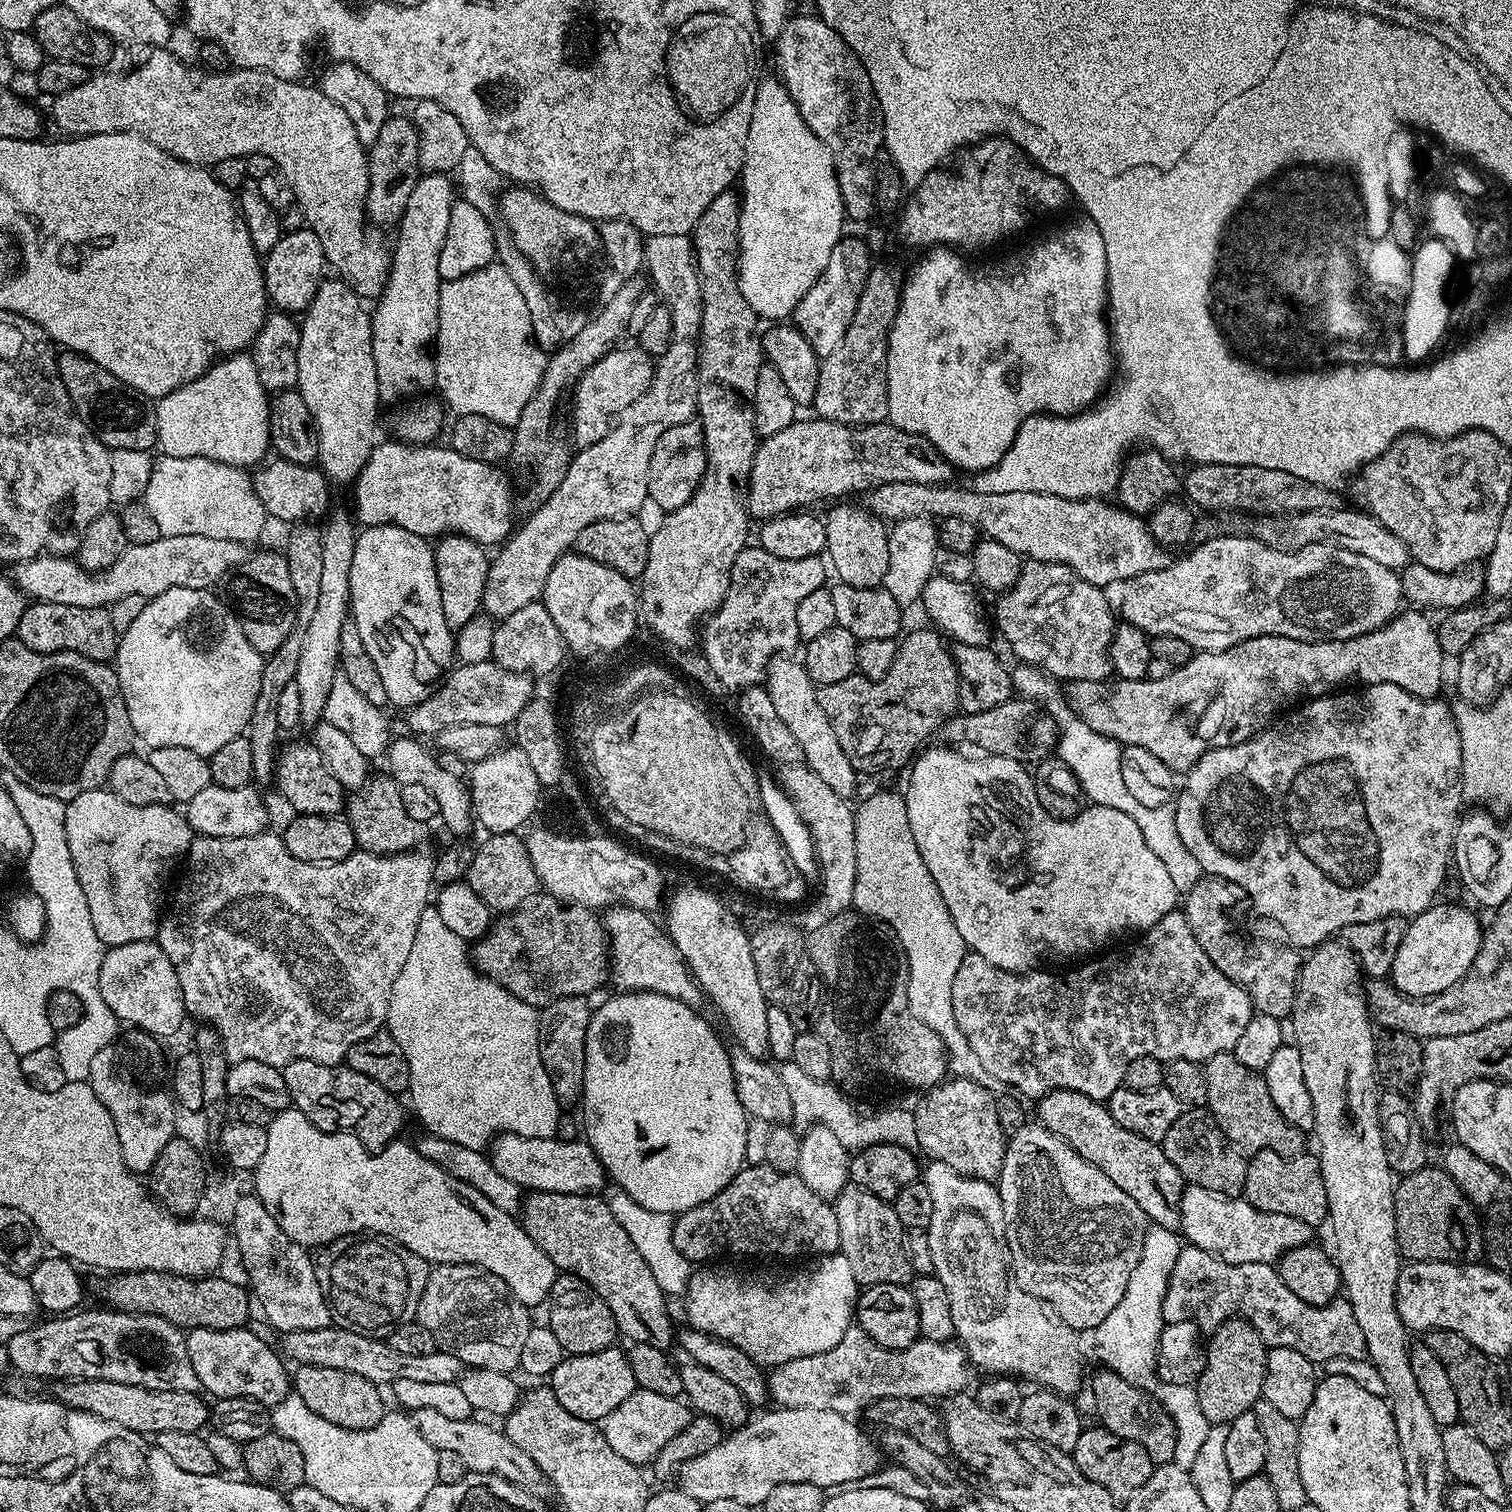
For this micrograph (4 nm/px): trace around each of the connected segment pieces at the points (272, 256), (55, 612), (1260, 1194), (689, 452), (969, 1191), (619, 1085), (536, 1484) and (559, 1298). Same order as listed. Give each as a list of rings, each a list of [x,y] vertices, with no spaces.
[[[304,227],[298,231],[283,233],[274,249],[265,253],[262,263],[269,301],[279,311],[289,314],[306,312],[318,286],[323,283],[327,267],[322,242],[312,229]]]
[[[41,600],[25,607],[16,627],[15,639],[32,652],[73,652],[91,660],[111,661],[116,655],[118,634],[110,622],[108,608],[62,606],[58,602]]]
[[[1274,1150],[1251,1153],[1247,1157],[1243,1199],[1251,1202],[1258,1210],[1270,1214],[1289,1215],[1311,1226],[1323,1225],[1328,1218],[1326,1186],[1322,1182],[1319,1159],[1315,1155],[1308,1155],[1283,1156],[1274,1154]]]
[[[693,418],[678,426],[670,426],[654,446],[648,475],[648,500],[667,514],[686,506],[696,493],[700,479],[708,471],[708,452],[704,449],[704,431],[699,419]]]
[[[931,1161],[922,1172],[922,1179],[934,1201],[934,1214],[926,1229],[930,1254],[934,1258],[934,1275],[941,1280],[950,1298],[950,1313],[959,1341],[973,1365],[985,1368],[985,1373],[1033,1380],[1041,1389],[1075,1397],[1080,1388],[1080,1340],[1077,1329],[1066,1326],[1043,1300],[1031,1296],[1018,1286],[1010,1271],[1008,1240],[1004,1237],[1004,1211],[1000,1189],[995,1183],[976,1180],[973,1176],[958,1174],[946,1162]]]
[[[620,992],[615,994],[605,1002],[601,1008],[597,1007],[590,1018],[590,1026],[586,1030],[586,1070],[584,1071],[584,1099],[582,1101],[582,1109],[584,1108],[584,1118],[582,1116],[582,1132],[586,1137],[588,1144],[596,1152],[596,1156],[602,1162],[607,1179],[617,1184],[619,1191],[625,1196],[634,1198],[634,1202],[638,1202],[638,1206],[646,1206],[646,1210],[654,1210],[655,1212],[666,1212],[669,1214],[679,1214],[690,1210],[694,1206],[698,1206],[702,1202],[706,1202],[710,1198],[714,1198],[714,1194],[718,1194],[728,1185],[731,1180],[740,1173],[741,1168],[745,1167],[744,1155],[746,1154],[746,1130],[748,1129],[748,1121],[750,1119],[745,1112],[742,1102],[736,1093],[736,1083],[734,1082],[734,1070],[732,1069],[732,1052],[730,1048],[720,1041],[718,1033],[712,1029],[712,1024],[704,1016],[699,1016],[693,1005],[682,1002],[679,998],[670,998],[666,994],[658,994],[657,992]]]
[[[418,1410],[411,1413],[410,1417],[418,1434],[422,1434],[422,1438],[430,1442],[430,1446],[434,1446],[437,1452],[455,1450],[462,1457],[467,1471],[494,1472],[498,1476],[505,1476],[512,1484],[529,1490],[540,1490],[540,1487],[545,1487],[546,1481],[542,1470],[538,1470],[530,1454],[518,1450],[518,1446],[514,1446],[514,1442],[510,1442],[510,1438],[505,1436],[499,1427],[491,1428],[490,1425],[483,1424],[480,1418],[445,1418],[444,1415],[438,1414],[438,1410]]]
[[[571,1274],[557,1275],[546,1301],[547,1308],[546,1327],[554,1334],[554,1338],[558,1338],[558,1342],[562,1342],[564,1351],[569,1356],[594,1354],[617,1343],[618,1333],[614,1314],[610,1314],[610,1306],[606,1306],[606,1302],[602,1302],[596,1291],[582,1282],[582,1278]]]

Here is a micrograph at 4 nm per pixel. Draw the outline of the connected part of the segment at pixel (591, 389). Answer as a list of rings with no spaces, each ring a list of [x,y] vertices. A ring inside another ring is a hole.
[[[617,346],[608,352],[594,366],[582,374],[570,396],[570,436],[577,449],[598,442],[607,434],[610,425],[625,412],[630,405],[638,402],[650,386],[656,373],[653,357],[643,348]],[[576,439],[576,440],[575,440]]]

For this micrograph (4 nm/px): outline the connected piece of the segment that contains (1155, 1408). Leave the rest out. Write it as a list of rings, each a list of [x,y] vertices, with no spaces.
[[[1099,1370],[1092,1376],[1092,1400],[1096,1403],[1096,1416],[1106,1430],[1118,1438],[1138,1442],[1146,1454],[1150,1454],[1153,1465],[1171,1464],[1174,1458],[1176,1427],[1167,1410],[1156,1399],[1138,1386],[1126,1382],[1116,1372]]]

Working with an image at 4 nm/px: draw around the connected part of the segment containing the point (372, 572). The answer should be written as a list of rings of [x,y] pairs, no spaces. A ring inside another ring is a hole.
[[[393,524],[364,528],[357,535],[354,558],[350,562],[350,618],[362,634],[362,643],[374,661],[386,686],[388,704],[407,710],[430,698],[442,677],[454,664],[454,632],[442,614],[442,594],[438,590],[434,548],[425,537],[410,534]]]

